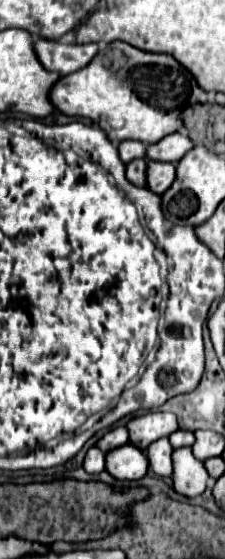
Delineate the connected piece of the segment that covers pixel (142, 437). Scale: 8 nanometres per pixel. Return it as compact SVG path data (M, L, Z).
M148 412L128 422L130 444L138 446L142 452L146 452L146 448L158 438L170 436L176 430L178 430L178 418L172 412Z

